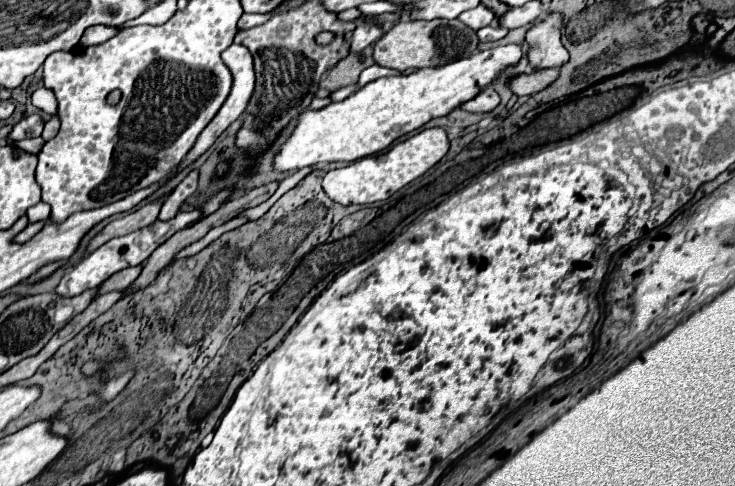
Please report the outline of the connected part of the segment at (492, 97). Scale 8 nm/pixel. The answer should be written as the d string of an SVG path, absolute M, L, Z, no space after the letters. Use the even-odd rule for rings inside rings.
M486 86L472 100L460 104L460 108L466 110L466 112L490 112L498 106L498 102L500 102L500 96L494 92L494 88Z

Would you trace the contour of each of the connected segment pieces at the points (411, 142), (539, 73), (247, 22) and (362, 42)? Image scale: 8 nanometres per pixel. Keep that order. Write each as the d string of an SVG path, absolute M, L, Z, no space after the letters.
M426 128L418 134L406 138L404 142L394 144L388 152L380 152L362 160L356 160L348 166L330 170L324 180L324 192L338 204L372 204L378 200L390 198L394 192L410 184L412 180L426 174L444 154L448 152L448 138L444 128Z
M536 68L528 74L518 74L508 80L508 86L518 96L532 96L556 80L556 68Z
M242 14L242 18L240 18L240 22L238 22L238 28L240 30L248 30L248 28L252 28L252 26L258 26L258 24L264 24L264 22L268 22L272 18L272 14Z
M360 22L360 24L356 26L356 30L352 32L350 54L360 54L366 46L370 46L372 42L376 42L382 34L384 34L382 26L372 24L372 22Z

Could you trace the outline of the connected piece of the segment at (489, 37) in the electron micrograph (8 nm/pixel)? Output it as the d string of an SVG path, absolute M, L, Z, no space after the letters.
M486 26L486 28L480 28L478 30L478 38L480 42L494 42L494 40L500 40L506 36L506 28L500 28L500 26Z

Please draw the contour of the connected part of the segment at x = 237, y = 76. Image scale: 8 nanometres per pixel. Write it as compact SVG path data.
M232 44L228 50L222 52L222 60L232 72L232 78L234 78L232 90L230 90L226 102L222 104L222 108L218 110L218 114L210 120L210 124L198 136L196 144L192 146L192 152L188 152L188 156L182 160L180 170L184 166L188 166L190 162L194 162L200 154L204 154L214 144L214 140L244 112L244 108L254 92L256 76L254 76L252 54L248 52L248 48L242 44Z

